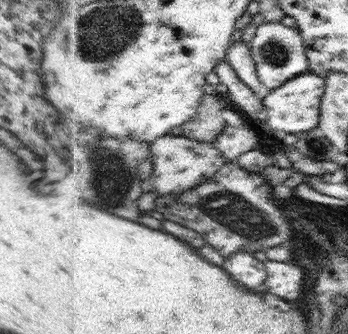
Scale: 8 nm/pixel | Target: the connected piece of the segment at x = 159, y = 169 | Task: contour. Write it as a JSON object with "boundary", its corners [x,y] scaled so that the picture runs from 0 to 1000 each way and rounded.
{"boundary":[[[483,401],[437,428],[437,473],[443,476],[445,518],[428,563],[463,587],[497,578],[520,581],[560,566],[566,557],[609,539],[652,488],[655,476],[638,461],[626,431],[563,416]]]}

